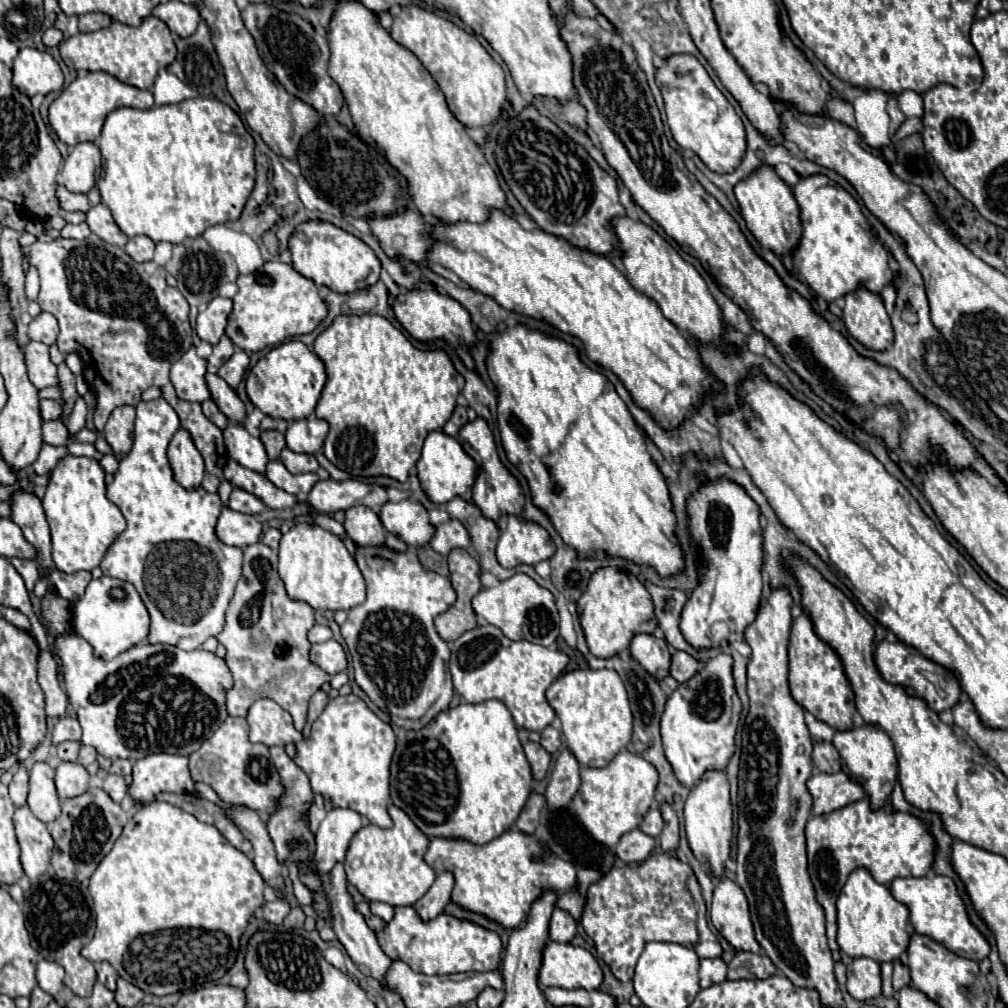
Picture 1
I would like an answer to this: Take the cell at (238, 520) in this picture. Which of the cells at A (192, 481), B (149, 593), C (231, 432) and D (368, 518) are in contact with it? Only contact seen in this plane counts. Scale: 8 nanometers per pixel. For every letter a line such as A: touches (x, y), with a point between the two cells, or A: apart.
A: apart
B: touches (218, 537)
C: apart
D: apart

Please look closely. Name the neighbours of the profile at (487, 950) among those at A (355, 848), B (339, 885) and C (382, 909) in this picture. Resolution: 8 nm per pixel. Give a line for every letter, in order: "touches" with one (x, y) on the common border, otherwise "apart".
A: touches (403, 905)
B: touches (382, 947)
C: touches (392, 915)

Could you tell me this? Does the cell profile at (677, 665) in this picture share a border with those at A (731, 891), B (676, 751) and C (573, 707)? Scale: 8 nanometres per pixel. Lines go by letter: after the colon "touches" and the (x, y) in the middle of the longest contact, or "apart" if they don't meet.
A: apart
B: touches (692, 675)
C: apart

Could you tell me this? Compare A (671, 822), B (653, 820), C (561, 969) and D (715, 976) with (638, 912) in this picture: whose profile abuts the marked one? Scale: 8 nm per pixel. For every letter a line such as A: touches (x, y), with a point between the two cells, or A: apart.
A: touches (666, 851)
B: apart
C: touches (597, 958)
D: touches (710, 957)

